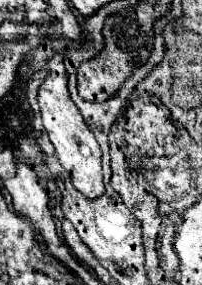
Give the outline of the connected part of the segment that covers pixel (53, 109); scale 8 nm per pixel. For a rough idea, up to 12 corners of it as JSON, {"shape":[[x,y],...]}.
{"shape":[[63,57],[39,87],[45,131],[87,199],[105,193],[101,147],[67,89]]}

